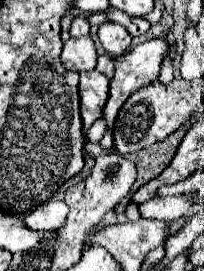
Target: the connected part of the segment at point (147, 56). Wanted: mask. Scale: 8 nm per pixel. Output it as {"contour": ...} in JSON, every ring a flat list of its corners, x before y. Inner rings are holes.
{"contour":[[154,38,154,40,146,40,146,42,140,42,136,44,134,48,130,48,126,54,114,58,114,66,116,66,116,72,114,72,114,78,110,82,110,96,108,96,108,102,104,106,104,112,102,112,102,118,106,120,106,132,104,132,104,138,106,138,106,148,112,148,114,144,114,122,116,122,116,114,118,110,122,108,122,104,130,98,132,92,136,92,142,84,148,84,148,82,154,82,158,80,158,74,160,74,160,66,162,66,162,56,168,52,168,44,162,40,162,38]]}

